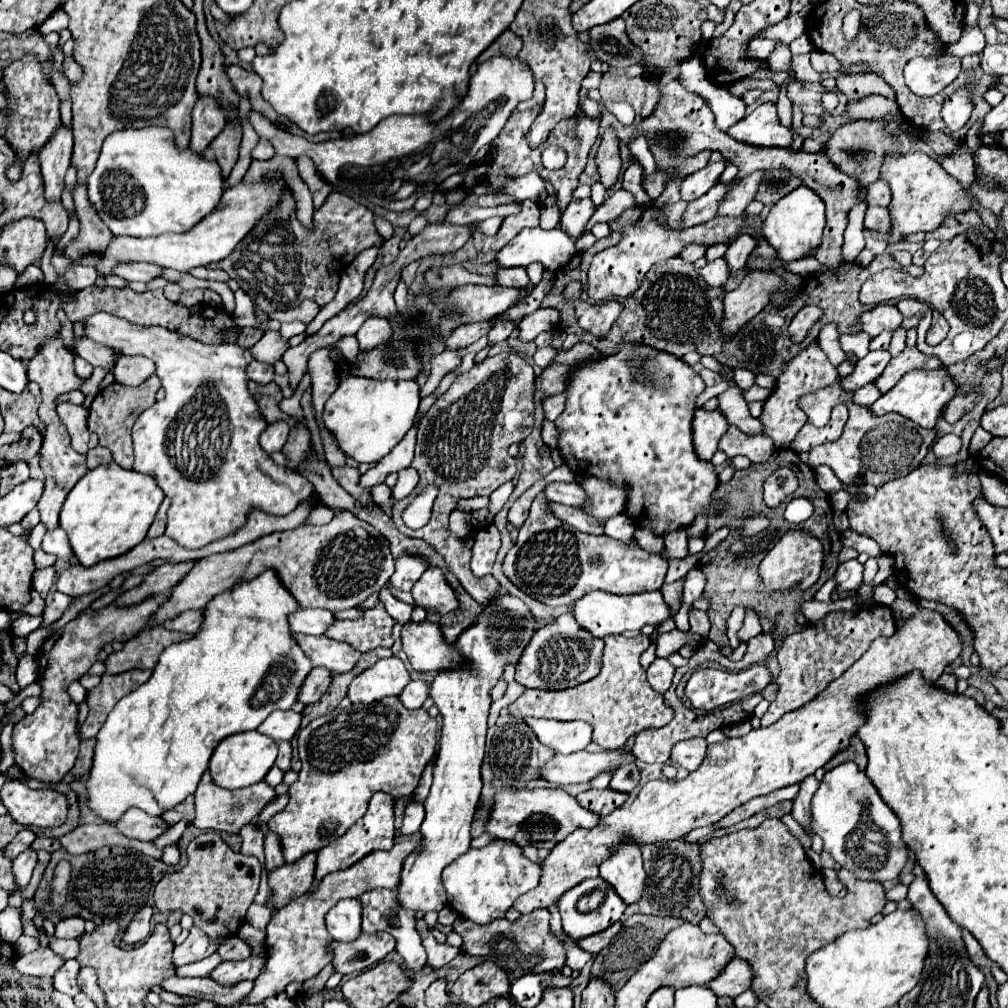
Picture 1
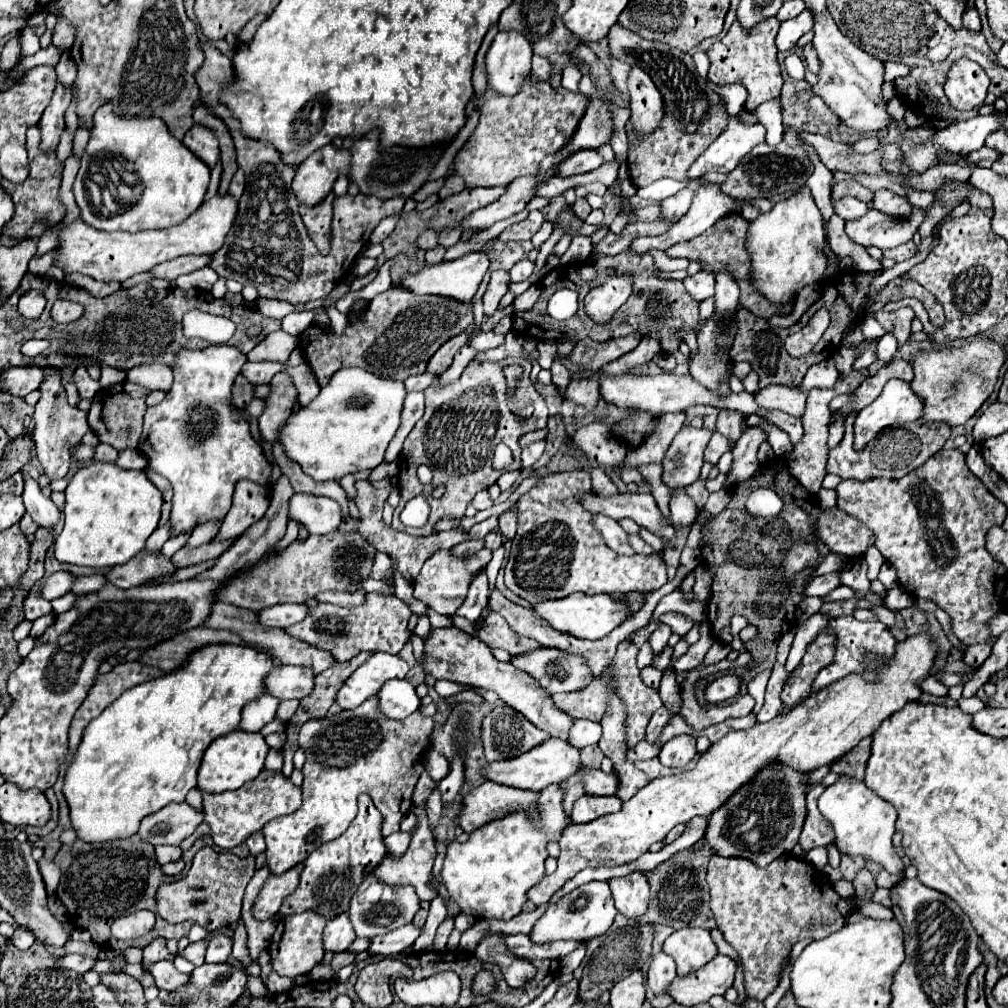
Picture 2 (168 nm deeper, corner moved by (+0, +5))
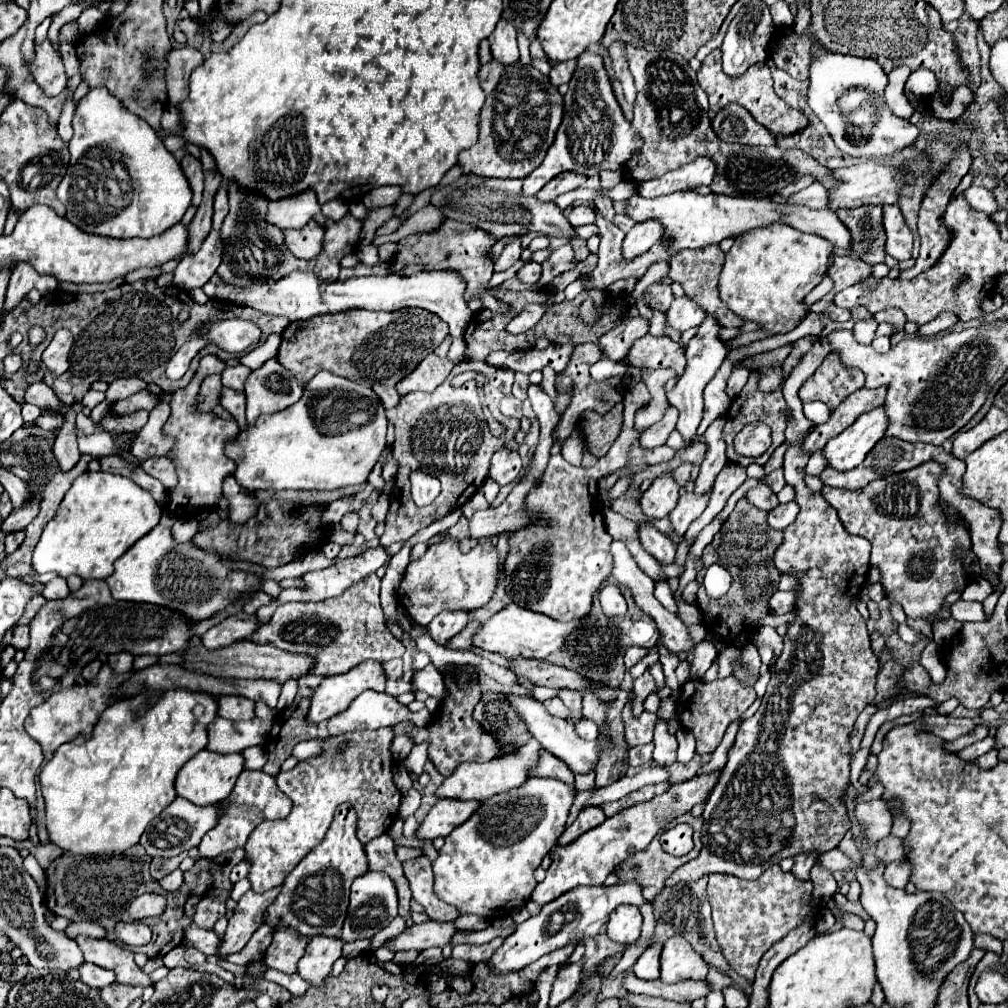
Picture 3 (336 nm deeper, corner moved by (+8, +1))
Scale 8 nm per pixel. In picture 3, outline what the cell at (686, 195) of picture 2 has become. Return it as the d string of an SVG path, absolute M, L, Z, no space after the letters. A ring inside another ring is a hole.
M645 221L645 223L637 223L623 239L621 251L623 257L627 261L637 259L639 255L647 253L661 237L661 225L657 225L655 221Z

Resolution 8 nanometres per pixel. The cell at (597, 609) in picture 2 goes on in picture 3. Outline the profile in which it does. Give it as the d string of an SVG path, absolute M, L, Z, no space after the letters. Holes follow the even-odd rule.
M509 603L507 607L503 607L499 613L495 613L493 617L489 617L487 621L481 623L479 631L473 635L473 645L489 651L489 653L497 653L505 659L545 659L549 653L561 649L565 637L581 623L581 619L577 621L569 621L569 623L561 623L561 621L553 621L551 617L545 617L541 613L533 613L529 609L523 609L515 603Z

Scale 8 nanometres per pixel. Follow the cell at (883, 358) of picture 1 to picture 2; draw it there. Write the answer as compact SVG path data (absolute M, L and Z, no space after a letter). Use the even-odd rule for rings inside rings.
M891 333L883 335L879 341L877 341L877 359L879 361L889 361L897 351L897 341Z

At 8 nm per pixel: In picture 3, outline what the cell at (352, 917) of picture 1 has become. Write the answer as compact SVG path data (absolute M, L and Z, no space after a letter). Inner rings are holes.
M313 937L305 955L297 963L297 973L309 983L309 987L323 989L331 975L333 963L341 957L343 941L337 937Z

